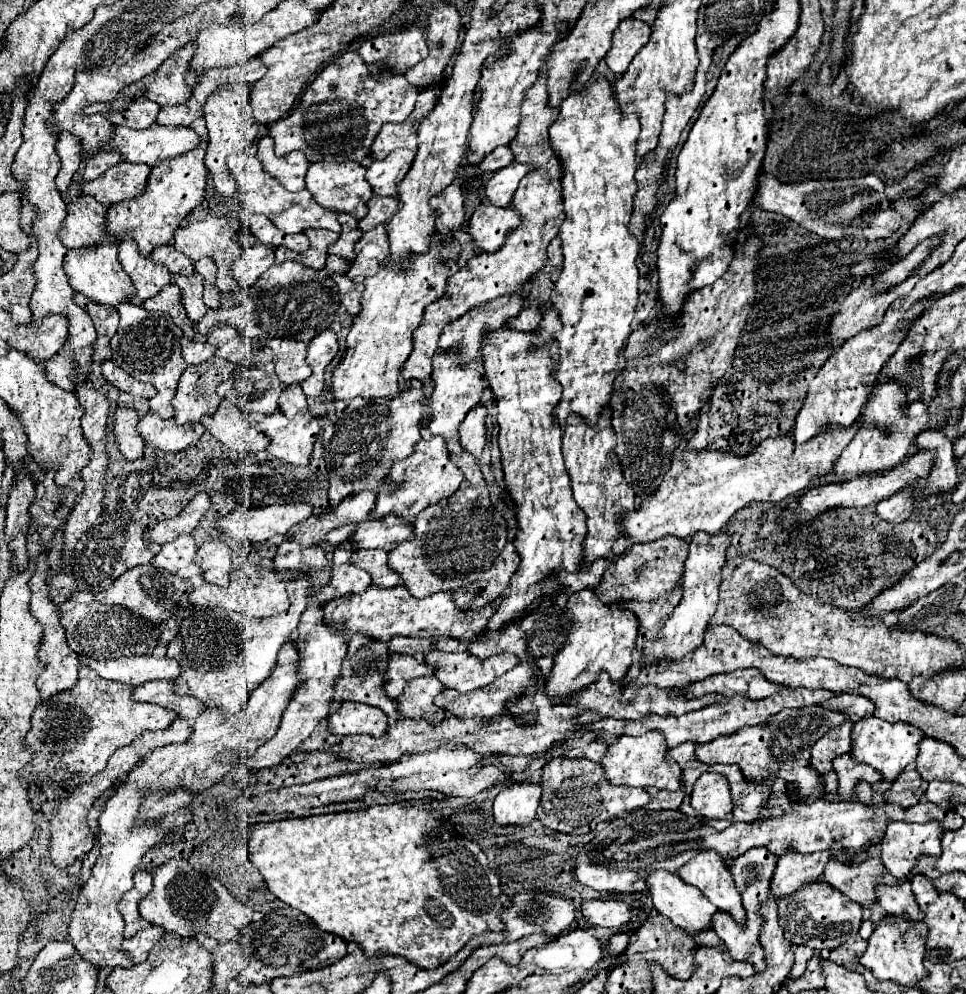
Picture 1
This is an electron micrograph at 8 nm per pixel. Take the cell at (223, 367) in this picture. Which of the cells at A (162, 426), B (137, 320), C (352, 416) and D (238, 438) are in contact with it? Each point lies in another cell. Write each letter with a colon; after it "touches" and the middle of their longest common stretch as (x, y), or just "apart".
A: touches (184, 424)
B: touches (175, 391)
C: apart
D: touches (213, 414)

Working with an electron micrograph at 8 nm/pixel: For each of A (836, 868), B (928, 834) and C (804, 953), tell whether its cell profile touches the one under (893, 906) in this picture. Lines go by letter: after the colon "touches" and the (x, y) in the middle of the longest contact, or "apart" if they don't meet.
A: touches (877, 888)
B: touches (897, 879)
C: apart

